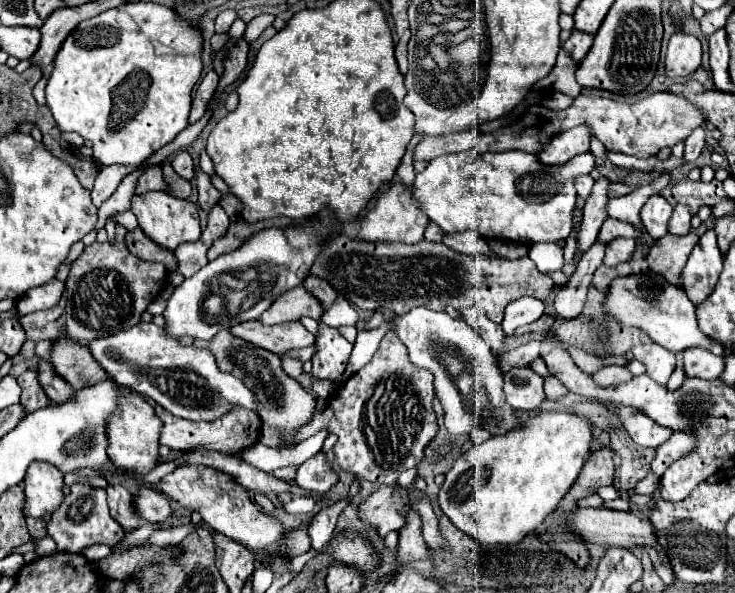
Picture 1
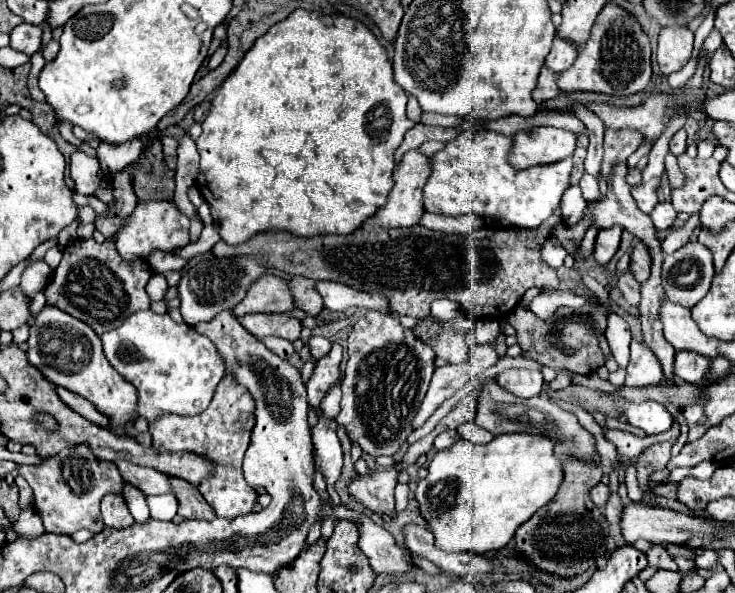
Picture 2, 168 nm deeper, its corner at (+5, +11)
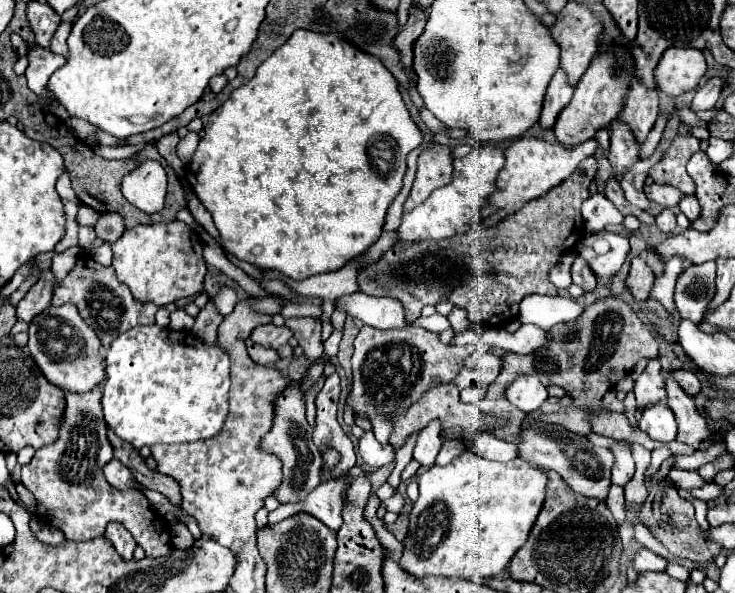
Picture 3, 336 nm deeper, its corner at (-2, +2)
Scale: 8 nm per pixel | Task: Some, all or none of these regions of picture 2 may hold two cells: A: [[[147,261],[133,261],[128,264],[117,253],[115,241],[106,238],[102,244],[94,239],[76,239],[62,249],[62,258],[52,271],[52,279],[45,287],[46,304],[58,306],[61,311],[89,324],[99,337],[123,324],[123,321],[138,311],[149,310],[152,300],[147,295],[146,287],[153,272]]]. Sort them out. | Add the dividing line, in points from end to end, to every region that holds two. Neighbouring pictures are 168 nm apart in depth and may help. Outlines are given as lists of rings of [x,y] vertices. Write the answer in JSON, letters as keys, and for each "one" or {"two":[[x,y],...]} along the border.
{"A":"one"}

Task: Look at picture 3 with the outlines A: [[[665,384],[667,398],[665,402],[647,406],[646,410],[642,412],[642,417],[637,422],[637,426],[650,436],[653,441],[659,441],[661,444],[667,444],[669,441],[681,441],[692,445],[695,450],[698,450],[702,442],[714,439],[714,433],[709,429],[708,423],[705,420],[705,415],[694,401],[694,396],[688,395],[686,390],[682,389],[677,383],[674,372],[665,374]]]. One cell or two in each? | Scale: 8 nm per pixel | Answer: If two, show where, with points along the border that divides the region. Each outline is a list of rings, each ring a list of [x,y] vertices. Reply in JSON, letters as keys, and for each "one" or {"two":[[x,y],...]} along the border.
{"A":{"two":[[665,402],[676,421],[676,438]]}}

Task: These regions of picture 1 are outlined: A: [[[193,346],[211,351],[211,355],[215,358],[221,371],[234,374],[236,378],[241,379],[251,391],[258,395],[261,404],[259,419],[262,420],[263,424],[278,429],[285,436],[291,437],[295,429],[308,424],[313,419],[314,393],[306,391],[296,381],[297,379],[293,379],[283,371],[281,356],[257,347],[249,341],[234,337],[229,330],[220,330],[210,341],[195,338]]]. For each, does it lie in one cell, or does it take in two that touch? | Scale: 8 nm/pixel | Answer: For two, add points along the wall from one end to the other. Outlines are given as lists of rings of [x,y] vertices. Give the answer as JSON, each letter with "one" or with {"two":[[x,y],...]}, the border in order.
{"A":"one"}

